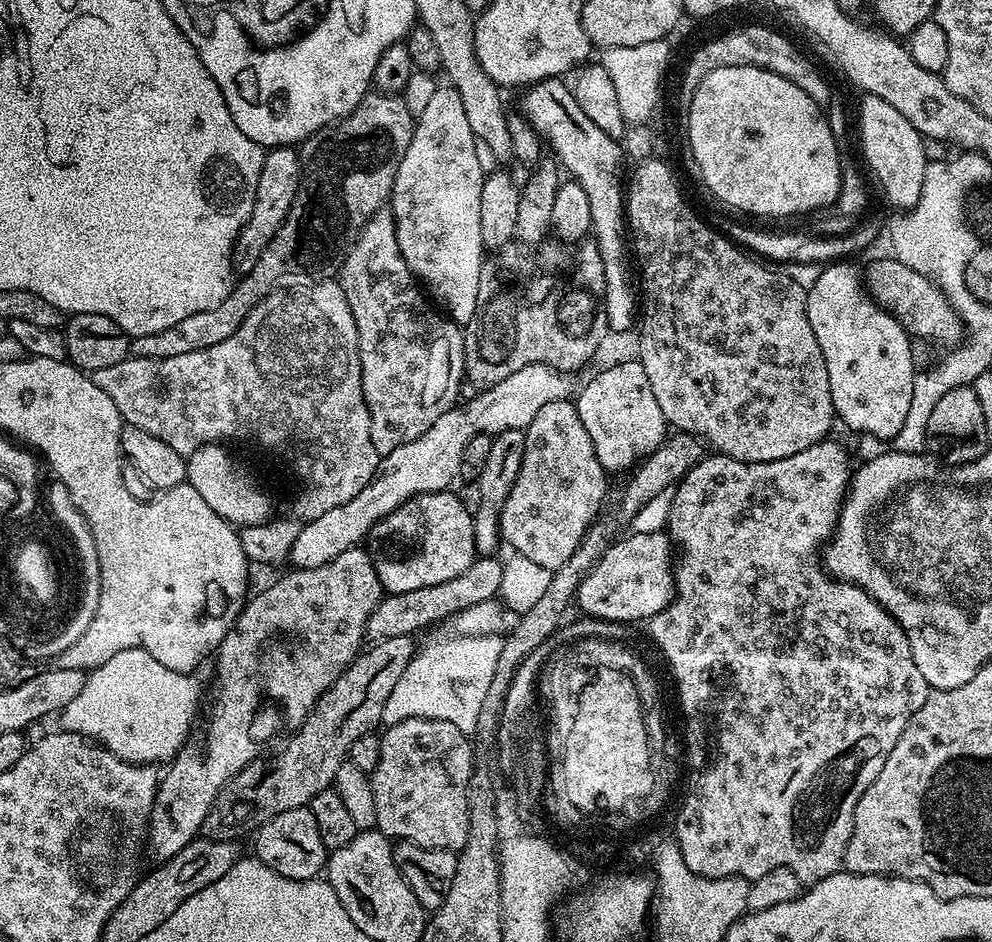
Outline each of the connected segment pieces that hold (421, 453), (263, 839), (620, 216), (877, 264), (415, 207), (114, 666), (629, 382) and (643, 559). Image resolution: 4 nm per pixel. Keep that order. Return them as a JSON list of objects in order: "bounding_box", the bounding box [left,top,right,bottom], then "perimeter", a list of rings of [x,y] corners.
[{"bounding_box":[290,364,569,568],"perimeter":[[[545,364],[522,366],[522,370],[514,370],[514,374],[510,374],[510,378],[502,378],[502,382],[477,391],[473,400],[464,400],[459,406],[442,414],[442,418],[438,418],[438,422],[434,422],[434,426],[430,426],[430,430],[426,430],[426,434],[422,434],[414,442],[406,442],[402,446],[390,450],[381,459],[379,469],[370,483],[357,496],[350,498],[350,502],[346,502],[342,506],[334,506],[334,510],[326,510],[326,514],[322,514],[316,520],[307,521],[301,527],[290,553],[293,565],[296,568],[322,566],[326,562],[338,558],[338,554],[342,554],[347,548],[357,547],[361,543],[360,539],[363,536],[365,539],[377,522],[383,520],[385,516],[391,515],[401,504],[407,503],[413,496],[420,496],[424,492],[445,491],[451,485],[448,483],[459,477],[462,450],[473,438],[483,435],[493,437],[497,432],[515,428],[527,429],[528,423],[536,417],[538,410],[542,410],[542,406],[546,406],[546,402],[558,402],[569,395],[568,380],[569,377],[565,373],[559,372],[555,368],[547,368]]]},{"bounding_box":[255,807,330,880],"perimeter":[[[311,807],[286,810],[259,825],[256,831],[255,859],[261,860],[270,870],[282,874],[291,880],[315,880],[325,871],[326,861],[330,855],[324,846],[324,839],[314,822]]]},{"bounding_box":[523,78,638,333],"perimeter":[[[560,78],[550,80],[538,80],[527,89],[528,97],[524,100],[523,115],[531,124],[533,131],[553,148],[555,159],[559,167],[578,186],[586,192],[586,198],[590,200],[590,218],[592,219],[591,235],[596,236],[596,248],[600,251],[600,260],[604,263],[604,300],[602,296],[602,311],[608,320],[608,327],[613,333],[624,332],[628,327],[633,327],[634,317],[638,312],[638,296],[632,293],[632,284],[628,281],[628,268],[624,265],[624,244],[626,248],[626,188],[620,185],[620,156],[622,148],[613,137],[607,136],[586,114],[582,114],[582,106],[578,106],[576,93],[571,87],[564,85],[565,81]]]},{"bounding_box":[862,259,965,346],"perimeter":[[[896,259],[873,260],[867,267],[862,272],[862,284],[869,297],[896,317],[905,329],[916,332],[924,340],[941,340],[944,344],[952,344],[950,346],[960,344],[965,335],[964,325],[958,319],[955,307],[951,303],[948,305],[925,273],[910,269]]]},{"bounding_box":[390,86,486,326],"perimeter":[[[438,86],[426,108],[415,117],[410,146],[406,146],[406,154],[402,154],[390,197],[390,211],[396,220],[398,246],[402,258],[406,258],[406,266],[426,288],[428,283],[427,291],[444,303],[443,311],[461,326],[468,324],[476,312],[478,286],[486,264],[486,249],[480,225],[482,186],[486,174],[475,154],[477,143],[470,122],[466,122],[466,110],[462,107],[458,90],[451,86]]]},{"bounding_box":[62,648,200,766],"perimeter":[[[131,648],[122,650],[110,658],[100,668],[93,668],[85,679],[82,690],[62,709],[63,727],[69,732],[79,732],[89,741],[103,746],[120,760],[129,764],[160,766],[171,761],[185,747],[188,731],[192,728],[192,719],[196,716],[196,703],[200,700],[200,684],[195,675],[186,672],[175,672],[146,650]]]},{"bounding_box":[574,358,670,474],"perimeter":[[[636,358],[602,369],[581,390],[580,397],[575,397],[574,403],[582,426],[586,426],[586,434],[590,434],[590,442],[594,442],[598,462],[610,474],[629,471],[664,443],[670,432],[662,406],[658,406],[658,398],[654,398],[650,378],[646,378],[646,370]]]},{"bounding_box":[574,530,674,621],"perimeter":[[[664,530],[656,532],[636,532],[625,540],[617,539],[605,556],[585,576],[578,586],[574,597],[575,607],[580,607],[588,616],[596,620],[644,620],[651,621],[653,616],[668,607],[674,598],[674,564],[672,568],[672,544],[669,533]]]}]

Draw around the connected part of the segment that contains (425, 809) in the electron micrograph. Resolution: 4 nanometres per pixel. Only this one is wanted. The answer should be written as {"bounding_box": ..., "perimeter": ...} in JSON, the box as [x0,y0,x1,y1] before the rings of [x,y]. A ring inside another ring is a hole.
{"bounding_box":[370,716,474,853],"perimeter":[[[415,716],[387,725],[380,736],[380,745],[382,754],[378,766],[370,773],[376,828],[396,842],[408,840],[423,848],[446,848],[449,852],[459,853],[468,840],[470,827],[468,787],[474,767],[473,741],[450,722],[422,720]]]}

